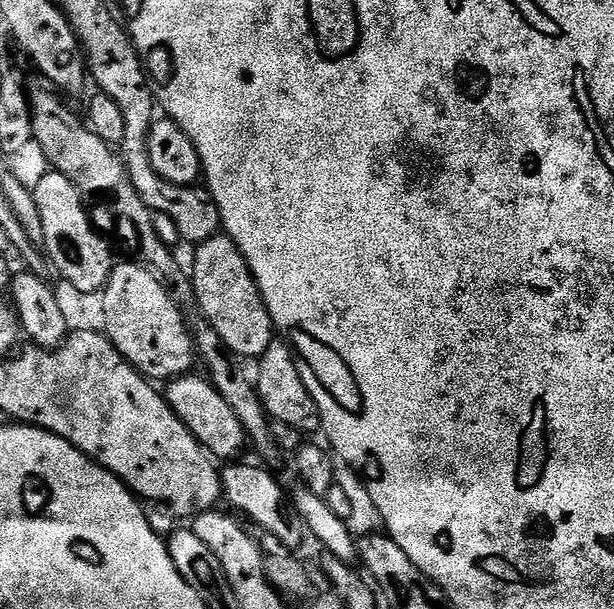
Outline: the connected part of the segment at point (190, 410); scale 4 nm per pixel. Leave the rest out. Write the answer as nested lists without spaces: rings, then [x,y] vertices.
[[[188,373],[166,384],[165,398],[173,409],[175,416],[183,422],[185,429],[193,433],[200,447],[216,460],[231,461],[243,446],[248,446],[249,440],[241,421],[233,413],[232,407],[221,397],[221,393],[202,374]]]

